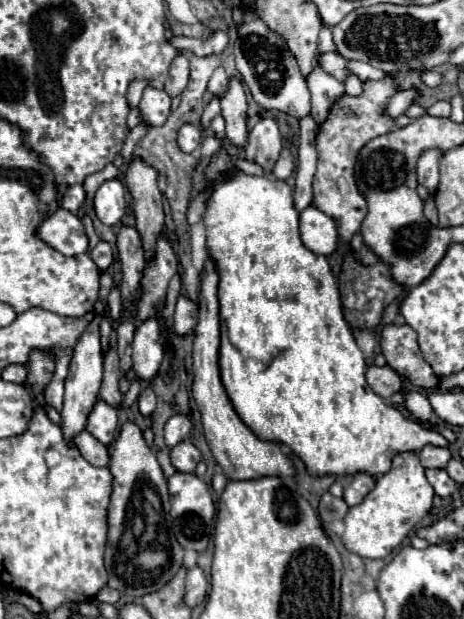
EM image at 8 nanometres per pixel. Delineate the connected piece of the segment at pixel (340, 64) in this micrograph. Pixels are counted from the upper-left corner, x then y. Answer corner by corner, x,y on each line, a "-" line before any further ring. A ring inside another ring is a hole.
319,53
319,65
323,69
327,69
327,73
331,73
331,77
335,77
337,81
347,81
347,77
353,75
353,71
347,65
347,59
343,59
337,53

